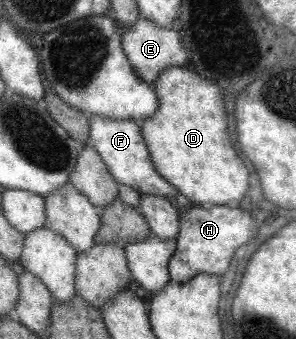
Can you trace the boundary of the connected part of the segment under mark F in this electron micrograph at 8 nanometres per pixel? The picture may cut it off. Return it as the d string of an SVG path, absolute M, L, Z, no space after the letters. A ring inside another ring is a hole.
M87 116L87 119L90 122L90 145L98 151L115 182L129 186L139 194L152 194L165 198L179 196L175 188L155 170L146 140L142 136L142 128L138 123L103 116Z

